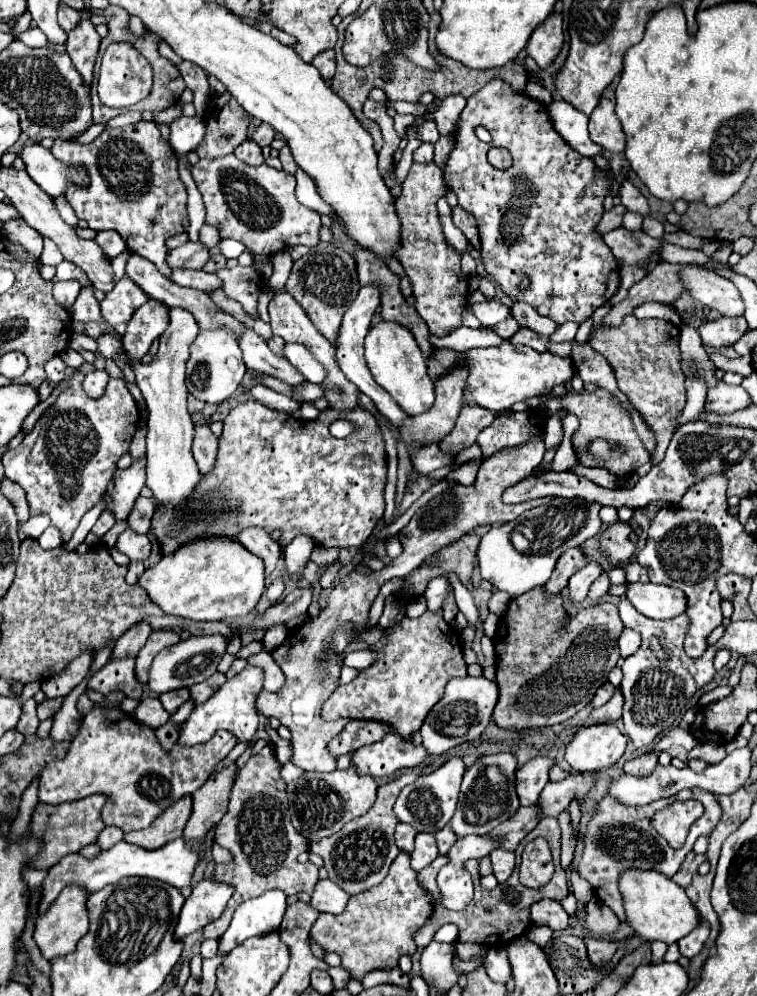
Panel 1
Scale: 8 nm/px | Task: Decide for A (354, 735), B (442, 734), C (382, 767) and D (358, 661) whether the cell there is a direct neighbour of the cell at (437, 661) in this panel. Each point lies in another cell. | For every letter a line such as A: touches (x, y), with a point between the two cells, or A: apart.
A: touches (373, 721)
B: touches (439, 698)
C: touches (399, 736)
D: touches (370, 665)

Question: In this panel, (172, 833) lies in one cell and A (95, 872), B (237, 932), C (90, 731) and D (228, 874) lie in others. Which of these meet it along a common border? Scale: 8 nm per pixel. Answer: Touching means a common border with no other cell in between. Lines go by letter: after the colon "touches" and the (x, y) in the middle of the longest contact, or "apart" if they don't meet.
A: touches (150, 849)
B: apart
C: touches (159, 815)
D: apart

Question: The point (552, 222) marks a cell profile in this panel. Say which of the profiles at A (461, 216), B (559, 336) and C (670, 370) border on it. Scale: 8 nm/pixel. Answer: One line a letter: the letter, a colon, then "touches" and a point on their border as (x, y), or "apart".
A: touches (475, 223)
B: touches (568, 321)
C: touches (599, 306)

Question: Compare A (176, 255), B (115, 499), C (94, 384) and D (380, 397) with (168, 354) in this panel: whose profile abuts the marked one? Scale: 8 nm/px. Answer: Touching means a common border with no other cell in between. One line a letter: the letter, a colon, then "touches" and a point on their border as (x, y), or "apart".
A: apart
B: touches (146, 471)
C: apart
D: apart

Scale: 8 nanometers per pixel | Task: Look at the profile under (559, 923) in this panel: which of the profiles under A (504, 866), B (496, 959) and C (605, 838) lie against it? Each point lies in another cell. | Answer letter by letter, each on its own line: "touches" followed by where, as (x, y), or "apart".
A: apart
B: apart
C: apart

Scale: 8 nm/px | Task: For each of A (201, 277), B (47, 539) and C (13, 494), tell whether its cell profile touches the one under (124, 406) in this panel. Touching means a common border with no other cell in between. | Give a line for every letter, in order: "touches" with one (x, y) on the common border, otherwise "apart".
A: apart
B: touches (59, 531)
C: touches (23, 491)

